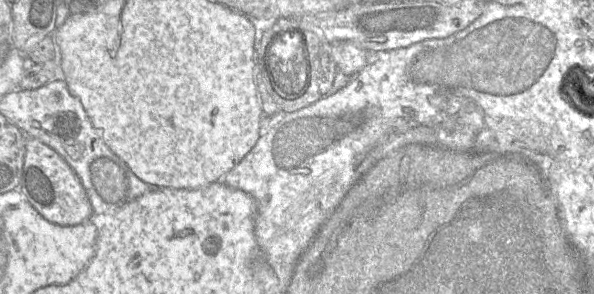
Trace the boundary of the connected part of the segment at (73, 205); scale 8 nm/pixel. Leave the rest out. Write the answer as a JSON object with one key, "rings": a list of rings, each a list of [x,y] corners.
{"rings":[[[27,137],[23,171],[18,190],[49,222],[61,226],[78,225],[92,220],[93,210],[86,191],[69,164],[52,148]]]}

